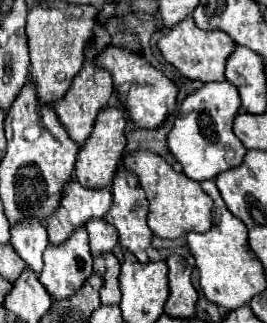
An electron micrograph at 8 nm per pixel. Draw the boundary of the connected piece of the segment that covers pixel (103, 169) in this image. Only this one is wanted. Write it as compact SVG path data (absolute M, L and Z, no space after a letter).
M104 107L98 113L90 137L78 151L78 159L76 159L76 167L74 167L74 177L78 179L78 183L82 183L84 187L92 187L92 189L106 187L112 183L116 169L120 165L124 147L126 147L124 127L126 127L126 115L120 107Z

